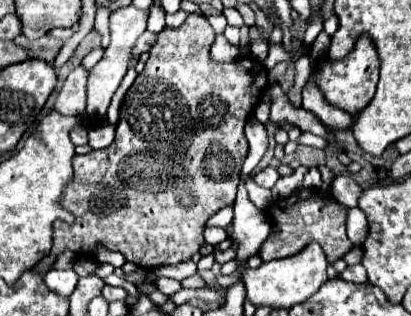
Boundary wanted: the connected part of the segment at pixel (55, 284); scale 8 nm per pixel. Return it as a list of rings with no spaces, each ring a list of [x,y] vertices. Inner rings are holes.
[[[52,268],[52,270],[46,272],[44,282],[46,282],[46,286],[52,292],[58,292],[62,296],[70,296],[72,290],[76,288],[78,276],[76,276],[76,272],[72,268],[68,268],[68,270],[56,270],[56,268]]]

